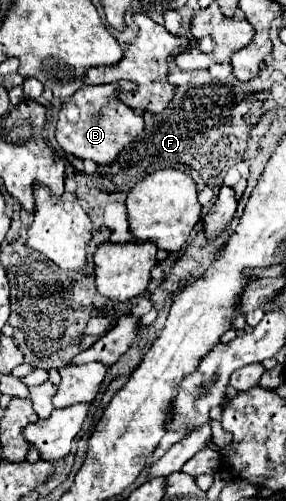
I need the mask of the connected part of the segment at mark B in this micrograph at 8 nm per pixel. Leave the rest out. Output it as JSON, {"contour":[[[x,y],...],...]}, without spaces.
{"contour":[[[119,81],[109,85],[85,85],[69,101],[63,103],[57,119],[57,141],[61,149],[77,159],[91,159],[97,165],[111,165],[125,145],[143,131],[143,117],[121,103],[119,93],[137,89],[135,83]]]}

